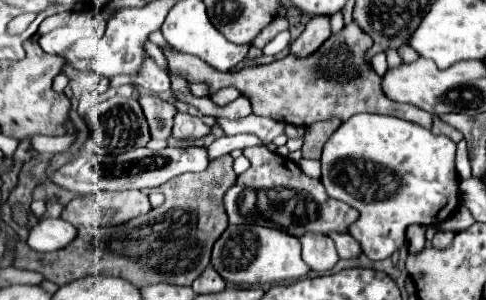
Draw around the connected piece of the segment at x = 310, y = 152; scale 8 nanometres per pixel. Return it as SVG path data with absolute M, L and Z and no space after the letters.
M331 118L331 120L315 122L315 124L307 126L307 130L305 130L305 144L303 144L303 158L319 160L323 144L331 138L331 134L339 128L339 124L341 124L341 120Z

